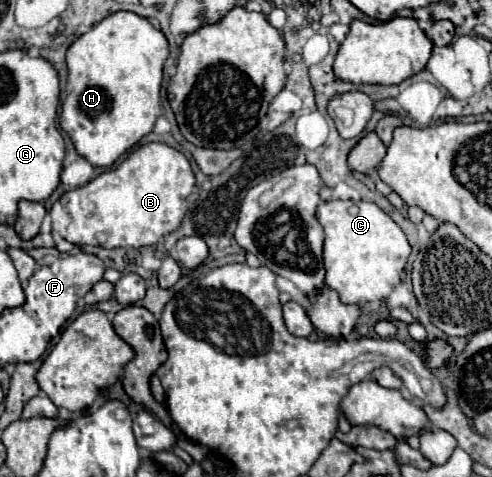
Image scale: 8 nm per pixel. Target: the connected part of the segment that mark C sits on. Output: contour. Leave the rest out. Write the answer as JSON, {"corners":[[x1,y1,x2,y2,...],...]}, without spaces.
{"corners":[[326,201,318,207,316,217,326,233,326,285,338,293,340,301,356,305,362,301,380,303,388,299,400,283,412,251,404,231,376,203,368,201]]}

